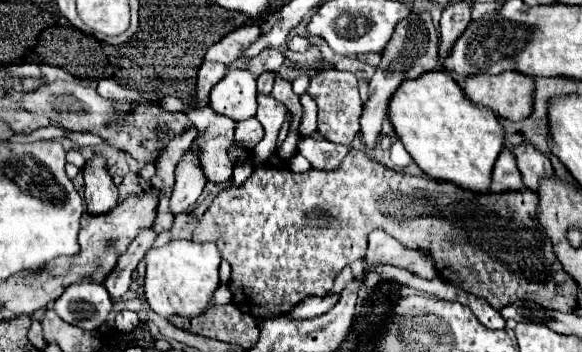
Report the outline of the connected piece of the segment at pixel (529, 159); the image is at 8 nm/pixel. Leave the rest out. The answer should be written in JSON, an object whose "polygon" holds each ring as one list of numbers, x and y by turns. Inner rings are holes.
{"polygon":[[523,144,523,148,515,148,513,154,517,156,517,166,519,166,523,182,529,190,537,192,541,178,555,178,549,158,541,152,535,152,535,148]]}

